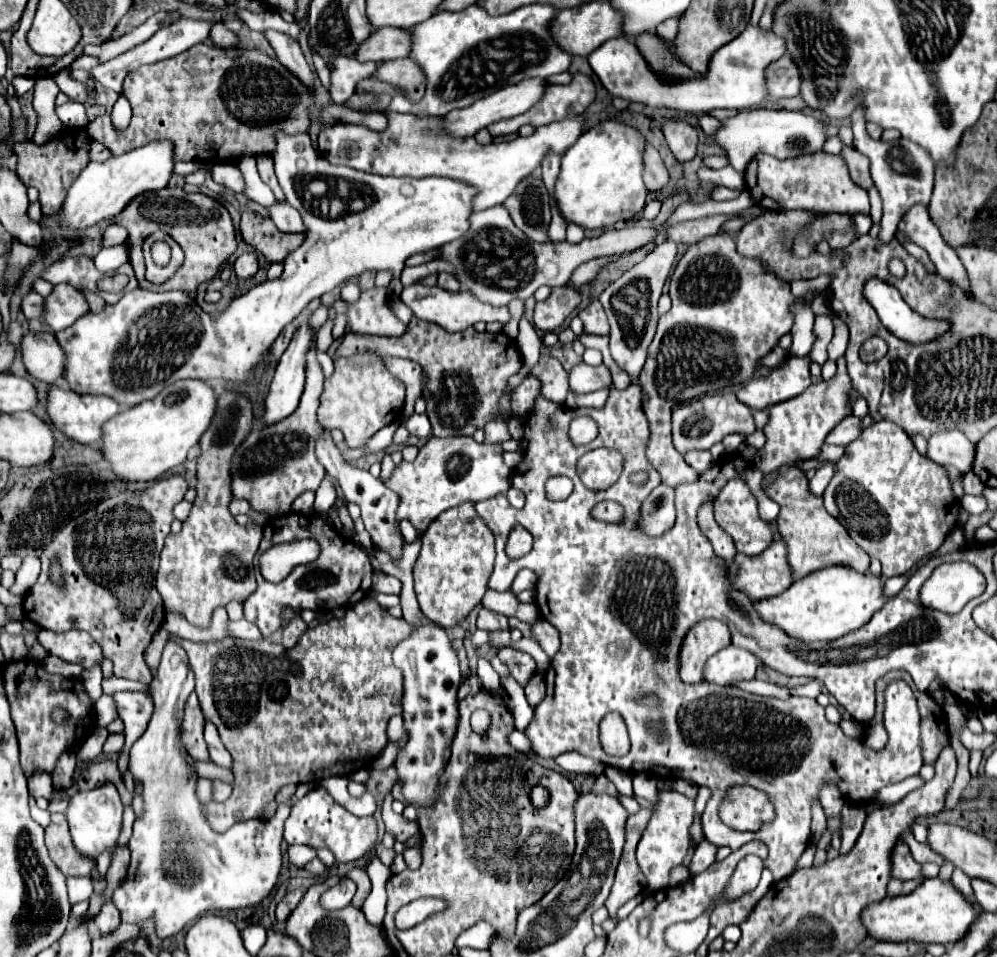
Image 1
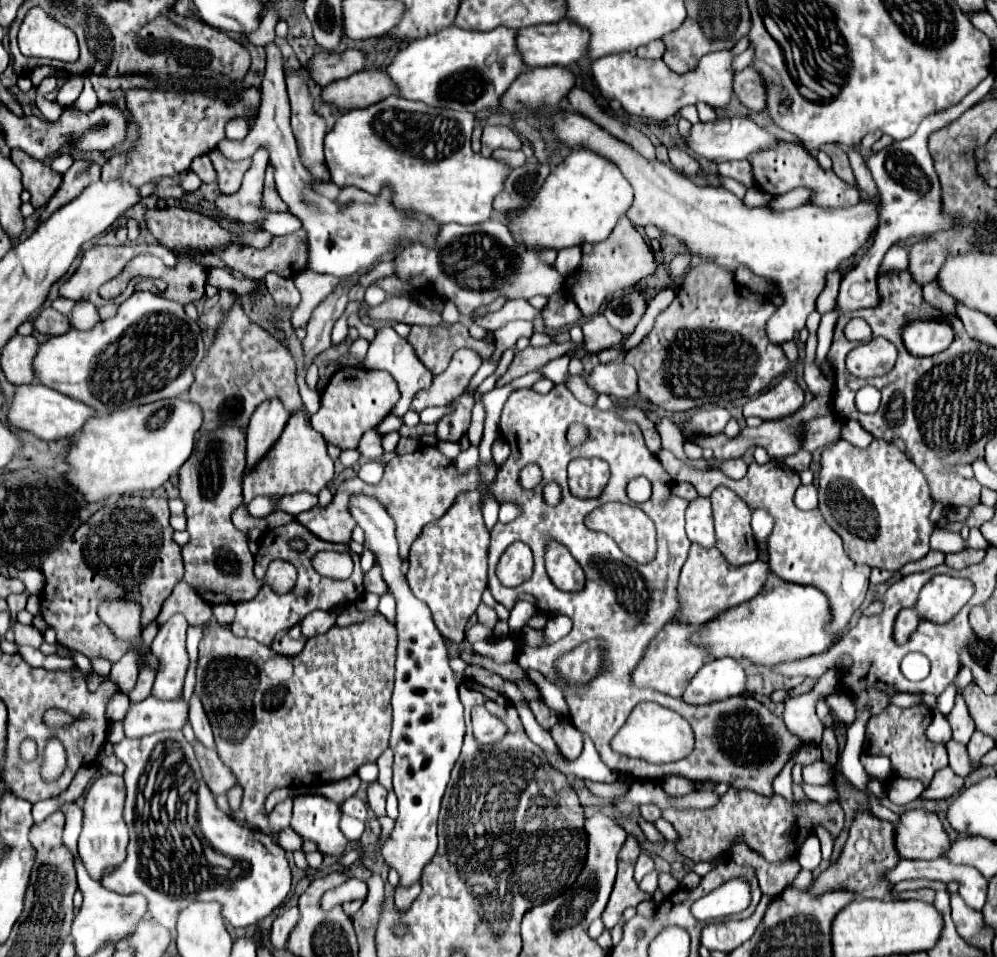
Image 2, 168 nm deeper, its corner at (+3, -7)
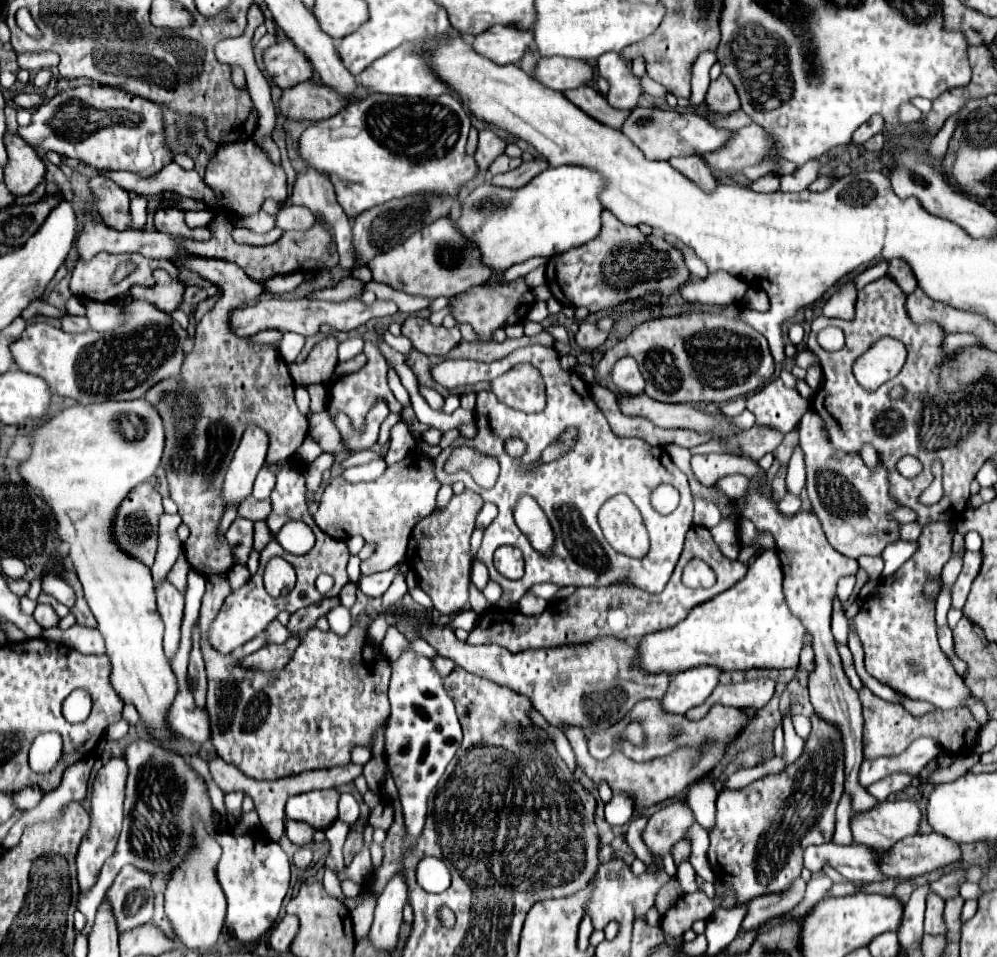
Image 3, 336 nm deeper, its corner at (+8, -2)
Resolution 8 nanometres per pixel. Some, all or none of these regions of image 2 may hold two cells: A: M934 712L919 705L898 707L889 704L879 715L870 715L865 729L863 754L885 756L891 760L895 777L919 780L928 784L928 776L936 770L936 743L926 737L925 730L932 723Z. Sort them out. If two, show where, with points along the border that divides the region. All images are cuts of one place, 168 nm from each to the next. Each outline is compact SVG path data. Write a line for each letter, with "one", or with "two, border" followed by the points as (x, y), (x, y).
A: one

